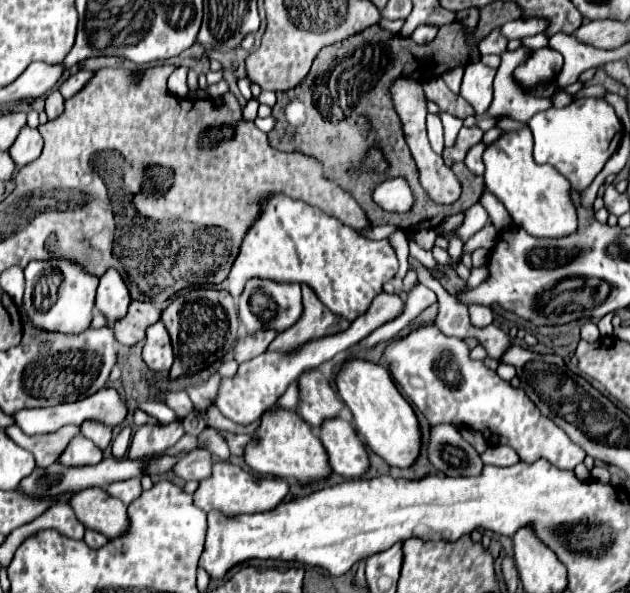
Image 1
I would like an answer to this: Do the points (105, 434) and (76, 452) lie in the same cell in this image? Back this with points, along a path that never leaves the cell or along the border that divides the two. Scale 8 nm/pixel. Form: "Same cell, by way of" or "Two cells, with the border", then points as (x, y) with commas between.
Two cells, with the border (81, 434), (83, 434), (87, 439), (90, 439), (103, 452)

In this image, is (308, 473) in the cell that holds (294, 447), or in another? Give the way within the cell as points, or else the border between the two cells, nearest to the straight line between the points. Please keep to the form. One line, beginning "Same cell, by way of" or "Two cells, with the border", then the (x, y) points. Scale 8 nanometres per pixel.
Same cell, by way of (302, 459)

